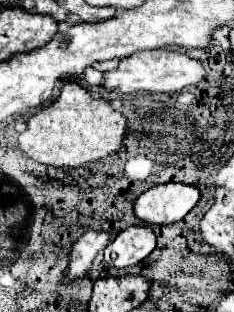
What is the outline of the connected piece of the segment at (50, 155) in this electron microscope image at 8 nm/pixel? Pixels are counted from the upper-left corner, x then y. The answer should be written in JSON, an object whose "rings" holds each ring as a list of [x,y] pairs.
{"rings":[[[66,81],[60,93],[60,99],[42,107],[34,113],[26,131],[20,133],[20,149],[34,161],[50,167],[80,167],[90,161],[104,159],[106,155],[118,151],[126,131],[126,119],[116,111],[106,99],[96,99],[76,81]]]}

